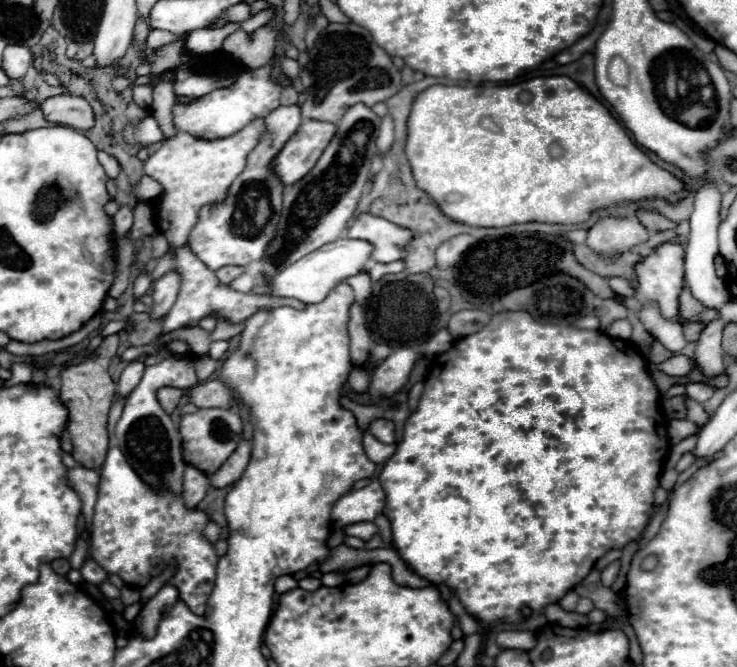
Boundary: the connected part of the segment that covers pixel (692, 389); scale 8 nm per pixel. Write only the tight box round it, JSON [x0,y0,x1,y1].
[687,382,713,404]

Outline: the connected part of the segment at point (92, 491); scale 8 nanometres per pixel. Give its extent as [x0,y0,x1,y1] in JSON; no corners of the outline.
[67,466,99,530]

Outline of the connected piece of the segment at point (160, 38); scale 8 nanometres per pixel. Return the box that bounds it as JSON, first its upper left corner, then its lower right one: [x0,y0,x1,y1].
[147,30,185,50]

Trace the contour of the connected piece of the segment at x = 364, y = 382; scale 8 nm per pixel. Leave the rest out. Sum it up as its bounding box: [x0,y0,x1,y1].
[349,368,369,392]

